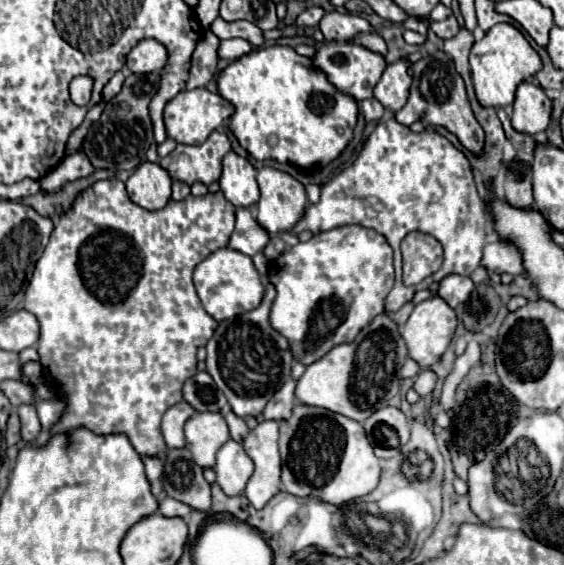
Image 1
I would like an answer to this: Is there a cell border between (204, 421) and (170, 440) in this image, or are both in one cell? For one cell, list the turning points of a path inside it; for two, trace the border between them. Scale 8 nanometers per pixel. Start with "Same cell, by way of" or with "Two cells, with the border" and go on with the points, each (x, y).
Two cells, with the border (186, 447), (186, 440), (184, 435), (185, 422), (191, 416), (193, 416), (193, 414), (195, 414), (196, 411)

